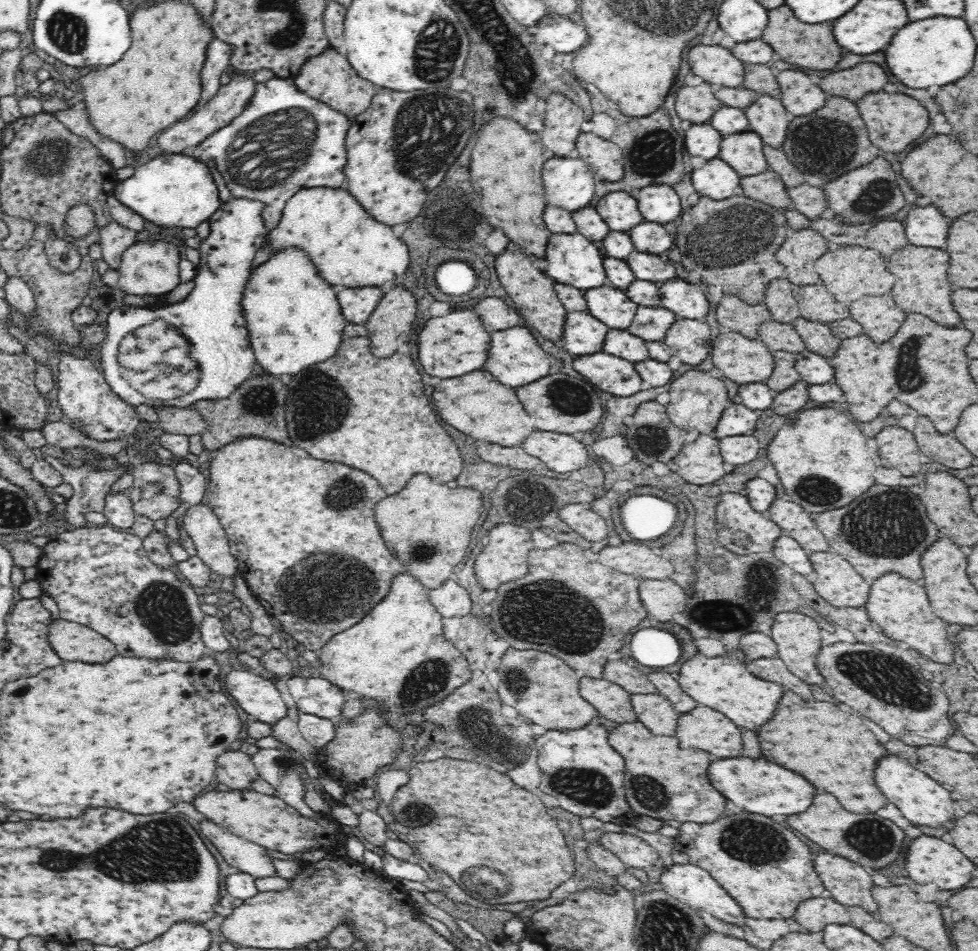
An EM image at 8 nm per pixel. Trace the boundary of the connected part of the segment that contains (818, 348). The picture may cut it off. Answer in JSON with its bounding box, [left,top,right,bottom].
[792,316,840,357]

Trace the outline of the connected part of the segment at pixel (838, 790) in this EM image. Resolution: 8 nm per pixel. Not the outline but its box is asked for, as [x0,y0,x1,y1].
[758,690,889,814]

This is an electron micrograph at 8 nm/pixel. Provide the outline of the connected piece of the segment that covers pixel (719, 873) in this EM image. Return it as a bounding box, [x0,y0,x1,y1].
[677,812,828,919]

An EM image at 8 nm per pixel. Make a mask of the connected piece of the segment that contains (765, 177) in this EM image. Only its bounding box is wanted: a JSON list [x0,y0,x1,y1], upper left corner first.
[740,169,793,209]

